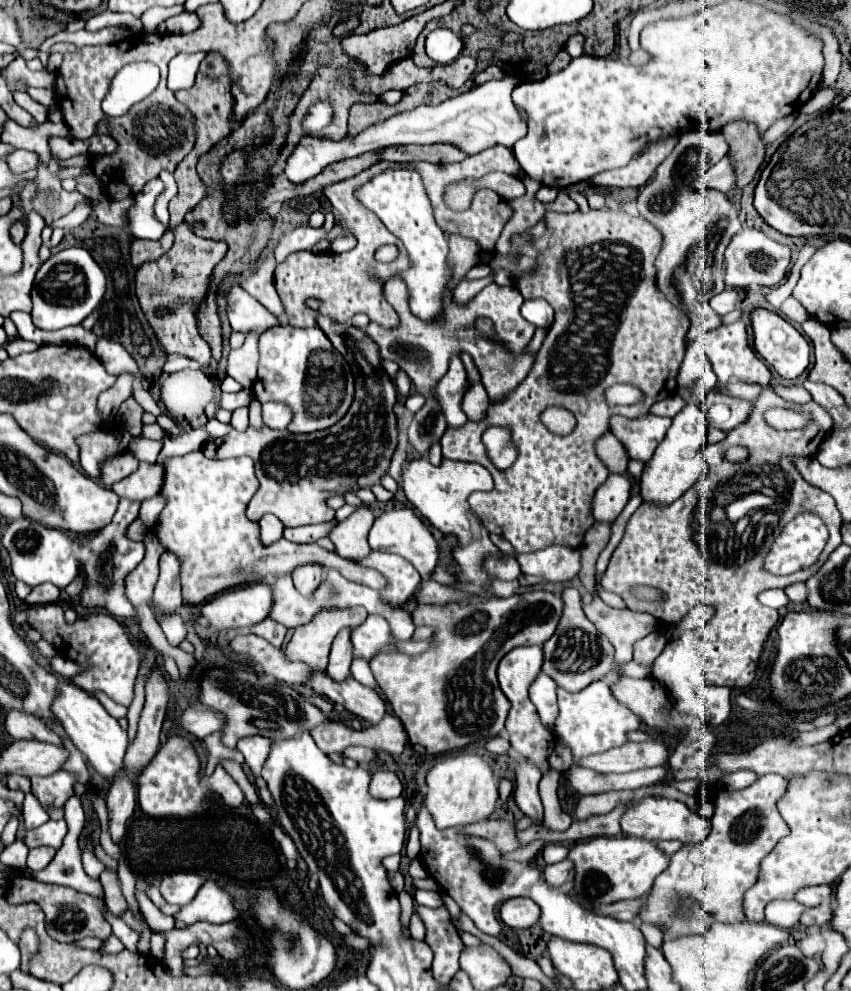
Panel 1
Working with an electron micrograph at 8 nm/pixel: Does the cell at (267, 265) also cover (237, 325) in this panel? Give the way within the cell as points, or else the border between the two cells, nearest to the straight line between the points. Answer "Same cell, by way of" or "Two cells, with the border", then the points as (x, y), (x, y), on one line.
Two cells, with the border (239, 285), (244, 291), (247, 291), (254, 297), (258, 303), (261, 303), (268, 309), (272, 315), (281, 320)

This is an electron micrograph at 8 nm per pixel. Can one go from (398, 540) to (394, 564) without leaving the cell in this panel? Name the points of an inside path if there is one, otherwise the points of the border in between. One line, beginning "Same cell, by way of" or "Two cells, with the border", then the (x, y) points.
Two cells, with the border (371, 550), (387, 551), (401, 555), (418, 570), (421, 580)

